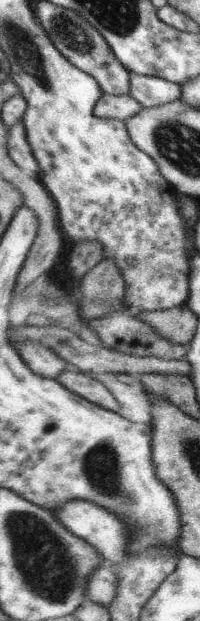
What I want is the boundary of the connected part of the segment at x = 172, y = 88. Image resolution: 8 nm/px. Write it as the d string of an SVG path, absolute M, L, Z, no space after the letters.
M148 75L132 76L132 96L144 107L162 107L182 99L184 89L174 81Z

